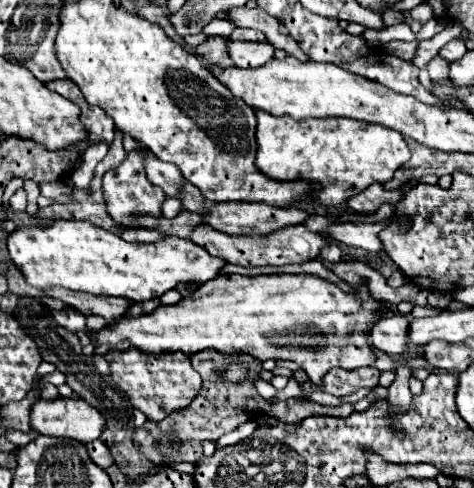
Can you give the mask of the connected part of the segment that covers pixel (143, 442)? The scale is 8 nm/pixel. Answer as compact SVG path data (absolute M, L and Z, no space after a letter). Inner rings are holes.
M202 350L202 352L194 354L190 360L192 360L194 370L198 370L200 376L202 376L202 380L204 380L202 390L200 390L198 396L192 400L190 408L182 408L182 410L178 410L178 412L172 412L170 416L166 416L166 418L160 420L160 422L146 420L144 426L134 432L134 446L136 446L150 462L154 462L154 464L196 462L196 460L200 460L200 458L204 456L204 452L202 452L202 442L204 442L204 440L218 440L222 434L232 432L232 430L238 428L242 422L256 420L256 416L260 416L260 414L276 416L280 422L286 422L286 424L298 424L298 422L302 422L304 418L316 416L316 414L326 414L326 416L350 416L350 414L354 412L354 406L352 406L352 404L342 404L342 406L336 406L336 408L334 408L334 406L320 406L320 404L310 402L310 400L304 400L304 398L288 398L288 400L284 400L284 402L270 402L270 400L260 398L260 396L256 394L254 382L248 382L248 386L246 386L246 384L222 384L220 380L214 380L214 370L216 370L216 366L226 364L226 362L232 360L232 358L228 358L228 356L224 356L224 354L216 352L216 350Z

